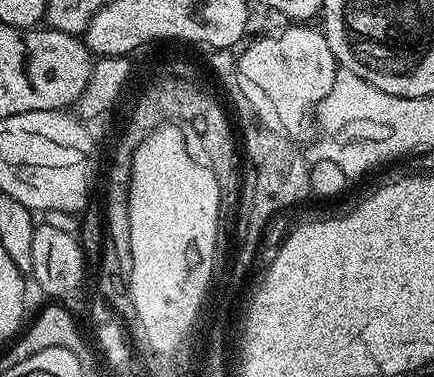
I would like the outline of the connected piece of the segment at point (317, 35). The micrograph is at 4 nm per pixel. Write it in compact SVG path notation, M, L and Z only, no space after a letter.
M288 25L277 35L256 39L238 55L238 71L254 81L270 97L283 125L294 129L306 112L315 112L334 85L338 64L323 30L316 25Z

